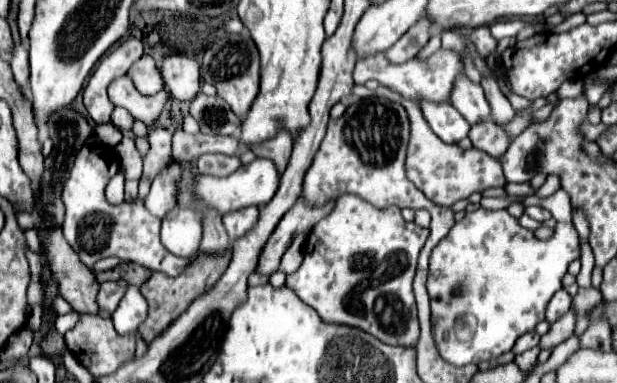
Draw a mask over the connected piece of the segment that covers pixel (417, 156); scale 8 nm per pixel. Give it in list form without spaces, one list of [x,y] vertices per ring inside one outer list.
[[[380,87],[378,93],[388,99],[400,101],[408,111],[412,133],[410,133],[410,145],[408,145],[408,157],[406,157],[406,175],[432,203],[442,205],[442,207],[452,207],[456,201],[468,199],[474,191],[484,191],[488,187],[504,187],[506,185],[498,159],[490,157],[488,153],[484,153],[480,149],[464,151],[458,145],[448,145],[448,143],[440,141],[436,137],[436,133],[432,133],[432,129],[428,127],[426,119],[422,117],[420,107],[414,101],[404,101],[400,95],[396,95],[384,87]]]

